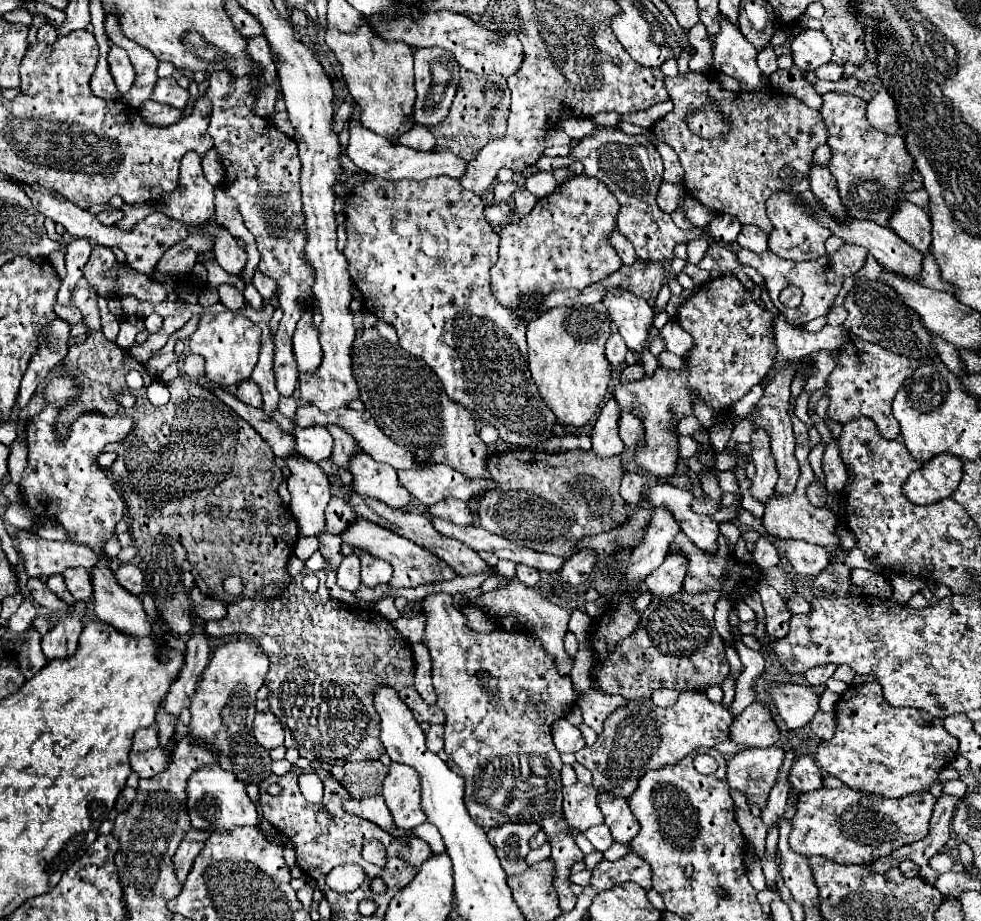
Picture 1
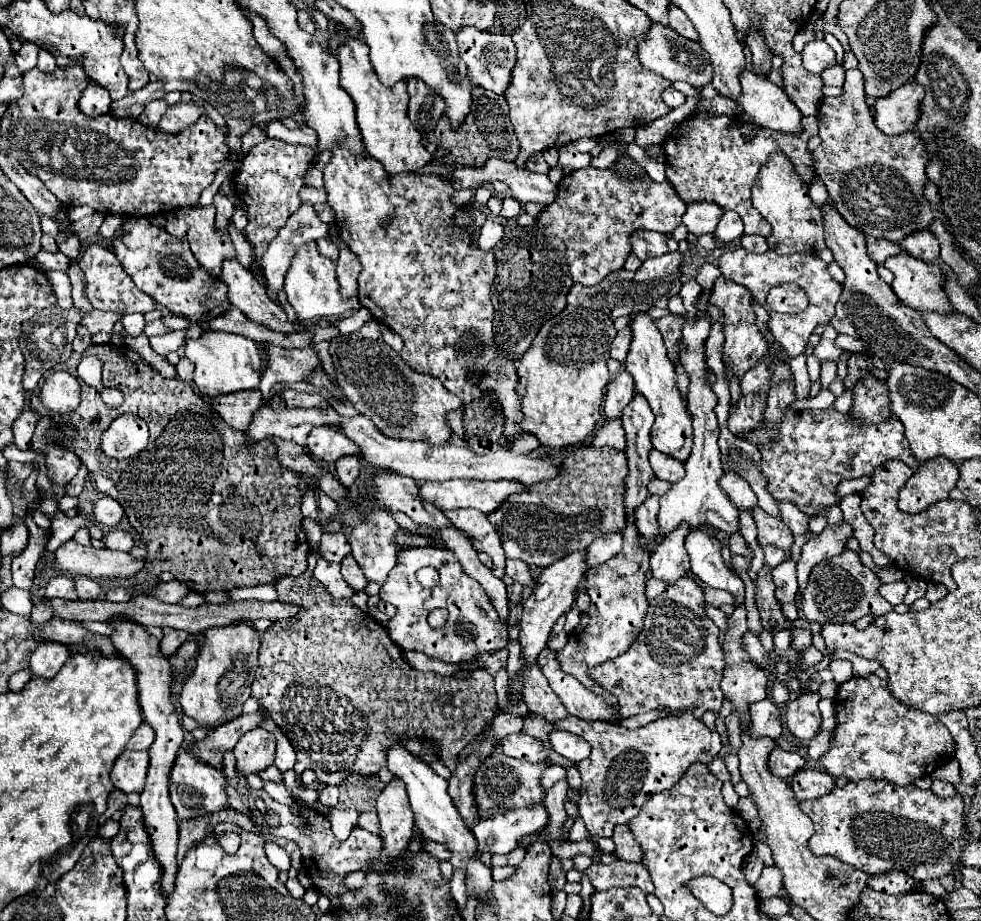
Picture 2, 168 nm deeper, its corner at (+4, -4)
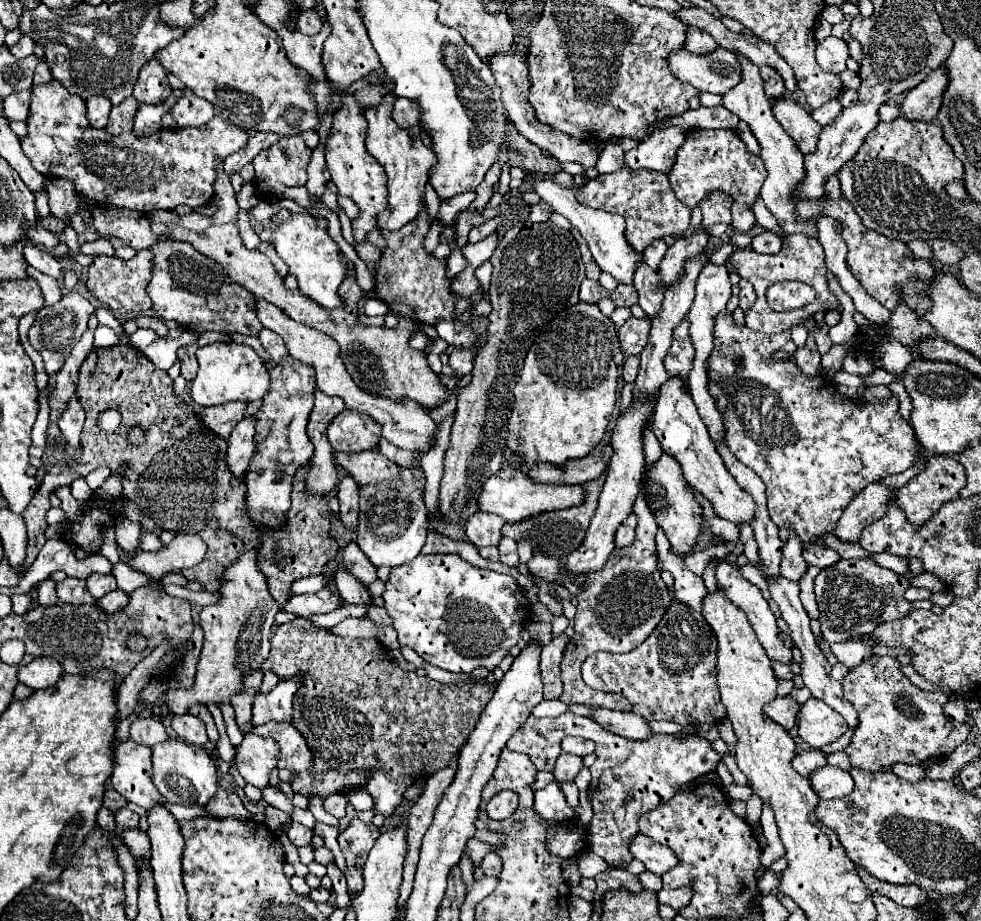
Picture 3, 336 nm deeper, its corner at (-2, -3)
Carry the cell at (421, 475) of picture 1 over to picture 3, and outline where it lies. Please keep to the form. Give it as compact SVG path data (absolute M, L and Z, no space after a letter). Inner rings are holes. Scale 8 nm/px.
M501 469L497 475L485 481L485 485L481 487L481 497L477 499L477 505L481 505L481 511L501 515L505 521L515 523L543 511L567 509L567 507L579 505L581 501L583 501L583 489L579 485L539 485L539 483L531 483L519 471Z

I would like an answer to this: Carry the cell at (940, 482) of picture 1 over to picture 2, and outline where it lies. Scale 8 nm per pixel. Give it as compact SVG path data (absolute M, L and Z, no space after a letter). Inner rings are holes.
M939 456L935 460L927 460L913 472L905 486L899 488L899 510L907 514L917 514L927 510L931 504L949 498L949 492L955 488L959 480L957 466Z

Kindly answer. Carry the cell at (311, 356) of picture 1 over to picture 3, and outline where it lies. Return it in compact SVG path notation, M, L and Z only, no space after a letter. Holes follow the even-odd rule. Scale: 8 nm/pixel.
M293 213L291 219L281 225L273 225L271 221L263 221L263 223L251 221L251 225L253 225L255 233L261 237L261 241L275 243L279 257L287 263L289 273L297 277L299 291L305 297L309 297L311 301L315 301L317 305L321 305L325 309L335 309L344 305L341 295L339 295L339 285L347 277L347 269L337 257L337 253L339 253L337 243L329 237L329 233L325 229L315 227L315 219L311 215Z

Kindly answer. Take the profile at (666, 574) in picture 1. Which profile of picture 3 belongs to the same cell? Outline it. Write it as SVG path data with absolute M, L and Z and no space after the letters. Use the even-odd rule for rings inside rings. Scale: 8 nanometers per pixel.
M663 453L659 461L645 475L645 487L647 487L649 507L655 513L659 527L665 531L671 543L671 551L677 557L685 557L697 545L701 533L701 505L695 501L691 489L687 487L687 481L681 473L681 465L673 457Z

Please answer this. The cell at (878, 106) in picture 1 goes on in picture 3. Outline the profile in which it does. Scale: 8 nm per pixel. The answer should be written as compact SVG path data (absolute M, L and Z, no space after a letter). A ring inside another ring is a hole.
M939 67L929 73L929 77L907 93L899 105L901 117L907 121L933 121L941 107L941 97L947 87L945 69Z

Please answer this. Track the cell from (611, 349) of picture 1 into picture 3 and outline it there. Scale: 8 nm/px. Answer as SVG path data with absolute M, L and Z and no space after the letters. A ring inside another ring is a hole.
M631 317L625 321L623 327L619 327L619 341L625 355L639 355L643 347L647 345L647 335L651 329L649 319L635 319Z

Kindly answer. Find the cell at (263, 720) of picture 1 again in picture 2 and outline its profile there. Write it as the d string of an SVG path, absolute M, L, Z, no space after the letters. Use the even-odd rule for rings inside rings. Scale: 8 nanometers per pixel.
M255 728L239 738L233 748L235 768L241 776L259 774L275 760L275 736L265 728Z

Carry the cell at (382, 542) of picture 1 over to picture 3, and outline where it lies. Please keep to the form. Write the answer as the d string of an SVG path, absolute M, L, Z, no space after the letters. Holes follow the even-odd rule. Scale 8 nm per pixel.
M455 553L419 555L411 563L391 569L385 591L385 609L393 617L399 643L415 649L423 661L453 673L471 673L475 667L493 669L519 643L519 631L527 615L529 601L517 581L491 569L479 569Z

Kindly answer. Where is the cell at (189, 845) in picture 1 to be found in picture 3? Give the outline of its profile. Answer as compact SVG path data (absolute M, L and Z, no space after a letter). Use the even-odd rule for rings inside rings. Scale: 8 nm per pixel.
M213 797L205 811L209 817L237 817L237 819L253 819L253 815L245 809L239 797Z

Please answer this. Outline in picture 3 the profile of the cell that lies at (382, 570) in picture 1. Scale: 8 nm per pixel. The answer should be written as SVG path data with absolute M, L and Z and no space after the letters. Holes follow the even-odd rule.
M401 469L401 479L387 483L383 481L381 485L367 485L361 487L359 491L359 525L357 525L357 545L359 549L369 557L369 561L375 567L397 567L413 561L425 543L425 535L429 529L429 519L427 519L427 509L423 505L423 483L415 481L409 469Z

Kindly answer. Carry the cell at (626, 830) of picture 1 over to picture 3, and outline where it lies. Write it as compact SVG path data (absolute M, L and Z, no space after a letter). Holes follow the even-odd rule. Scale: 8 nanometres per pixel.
M641 833L633 837L633 841L629 841L629 851L633 853L635 859L639 859L645 865L647 871L655 875L663 875L665 871L677 865L677 857L669 847L655 843Z

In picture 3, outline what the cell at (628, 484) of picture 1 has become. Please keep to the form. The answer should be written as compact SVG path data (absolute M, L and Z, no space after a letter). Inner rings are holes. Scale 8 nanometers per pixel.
M661 529L657 531L655 541L657 541L657 557L661 563L661 569L669 571L675 579L675 599L689 605L695 611L701 611L701 601L705 599L705 593L709 593L707 587L703 585L703 579L697 577L695 573L691 573L685 567L681 557L671 553L671 549L669 549L671 545L669 545L665 533L661 533Z

